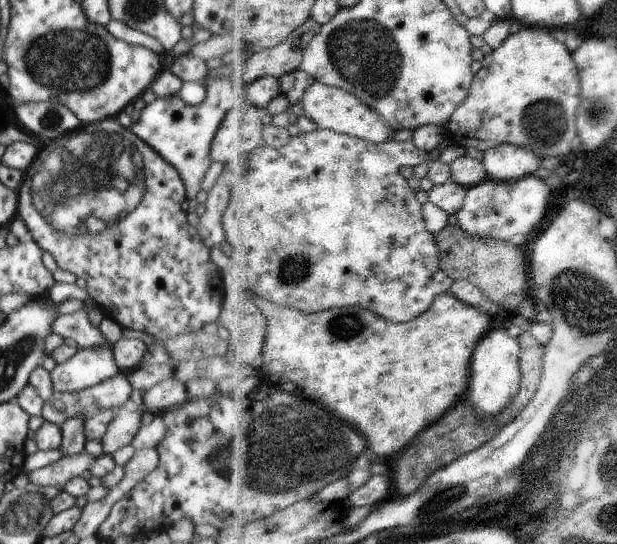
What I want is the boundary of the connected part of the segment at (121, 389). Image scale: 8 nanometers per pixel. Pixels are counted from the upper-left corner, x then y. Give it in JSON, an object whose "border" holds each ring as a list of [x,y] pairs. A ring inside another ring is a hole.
{"border":[[[119,371],[112,378],[94,387],[77,392],[55,392],[43,402],[44,421],[58,427],[76,414],[95,414],[98,410],[117,410],[129,407],[133,389],[125,372]]]}

